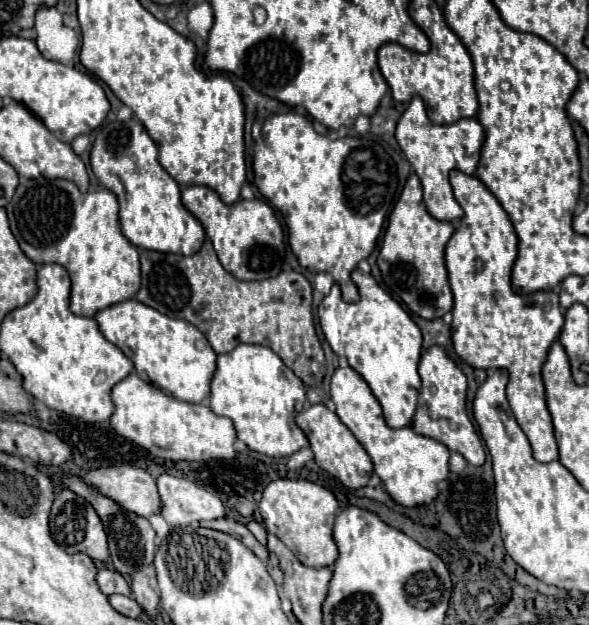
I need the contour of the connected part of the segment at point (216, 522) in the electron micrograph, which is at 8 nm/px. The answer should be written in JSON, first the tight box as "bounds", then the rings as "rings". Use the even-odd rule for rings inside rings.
{"bounds":[201,519,267,561],"rings":[[[213,519],[213,521],[201,521],[201,527],[223,531],[235,539],[239,539],[245,547],[249,547],[261,561],[267,561],[267,549],[251,535],[251,531],[237,519]]]}

